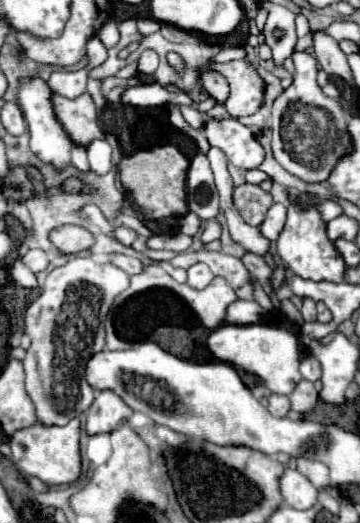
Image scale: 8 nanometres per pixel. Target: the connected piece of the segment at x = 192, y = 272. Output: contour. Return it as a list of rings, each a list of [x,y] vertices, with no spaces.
[[[196,263],[188,269],[188,285],[194,289],[204,289],[212,279],[214,275],[204,263]]]

